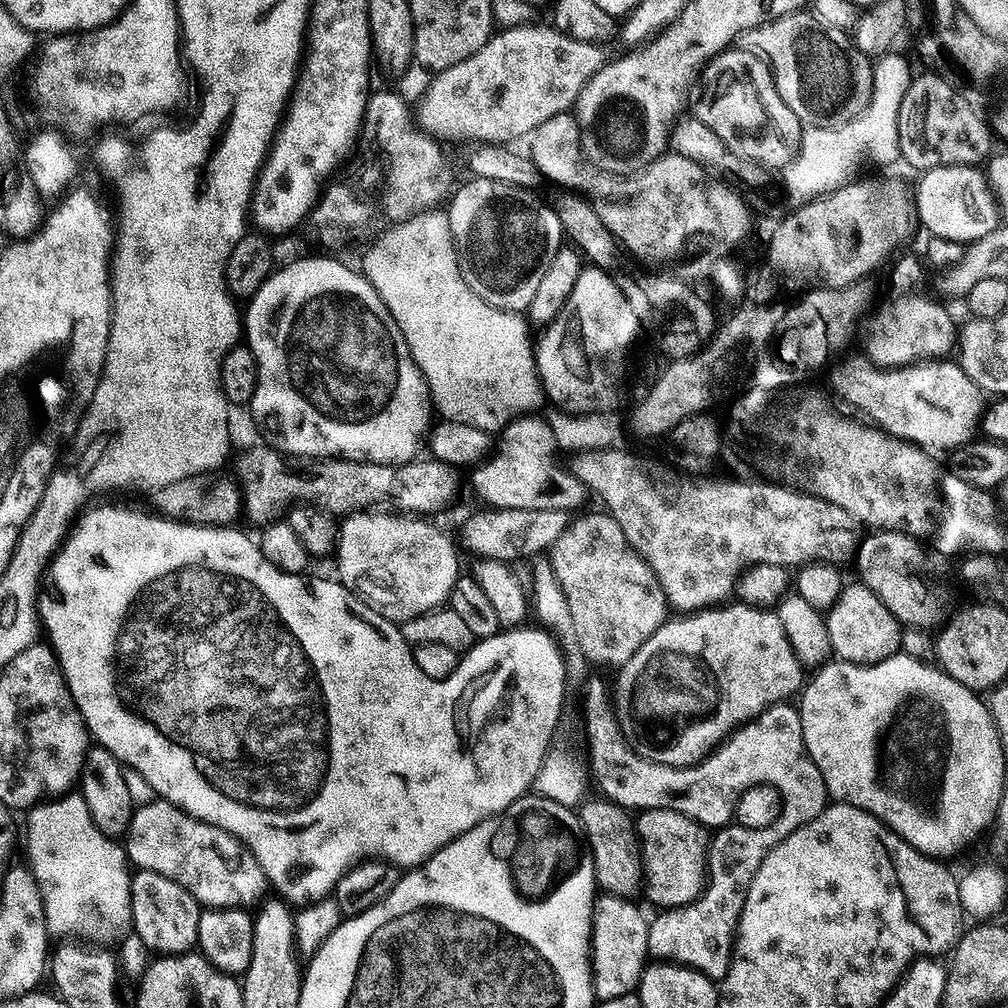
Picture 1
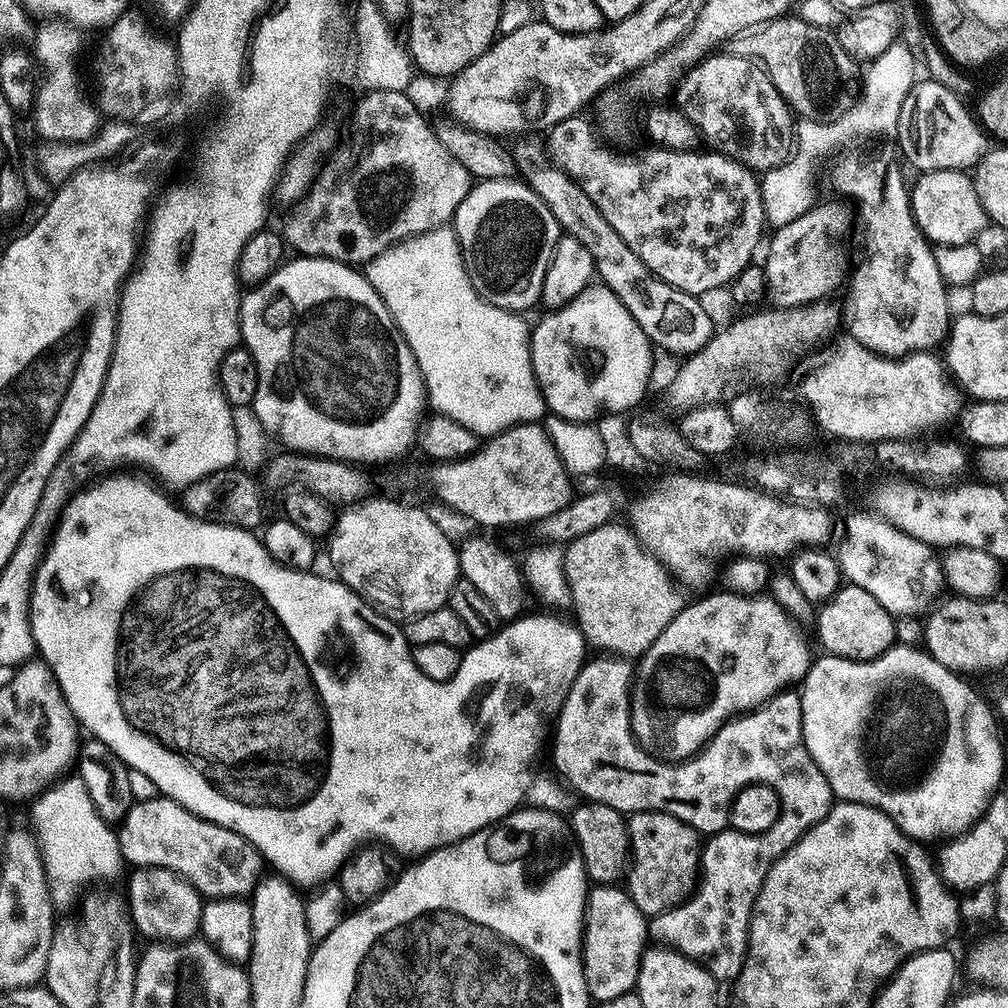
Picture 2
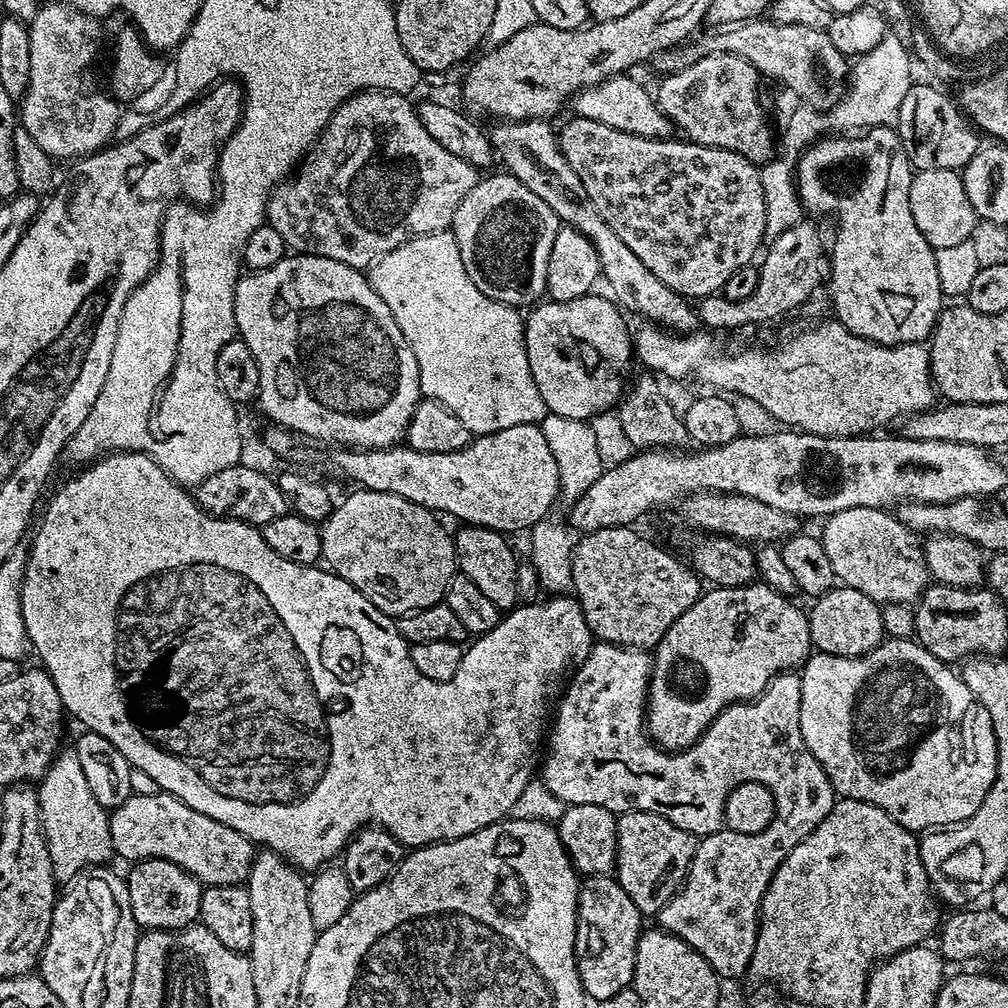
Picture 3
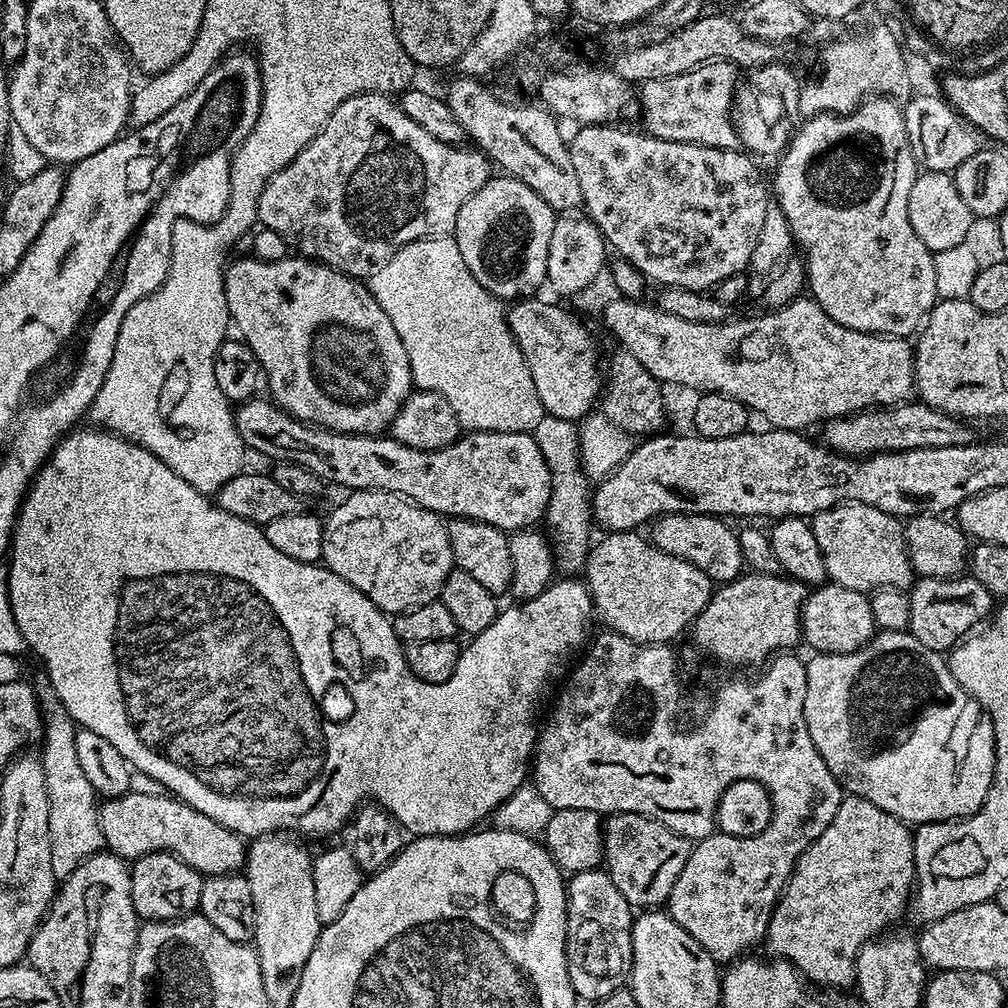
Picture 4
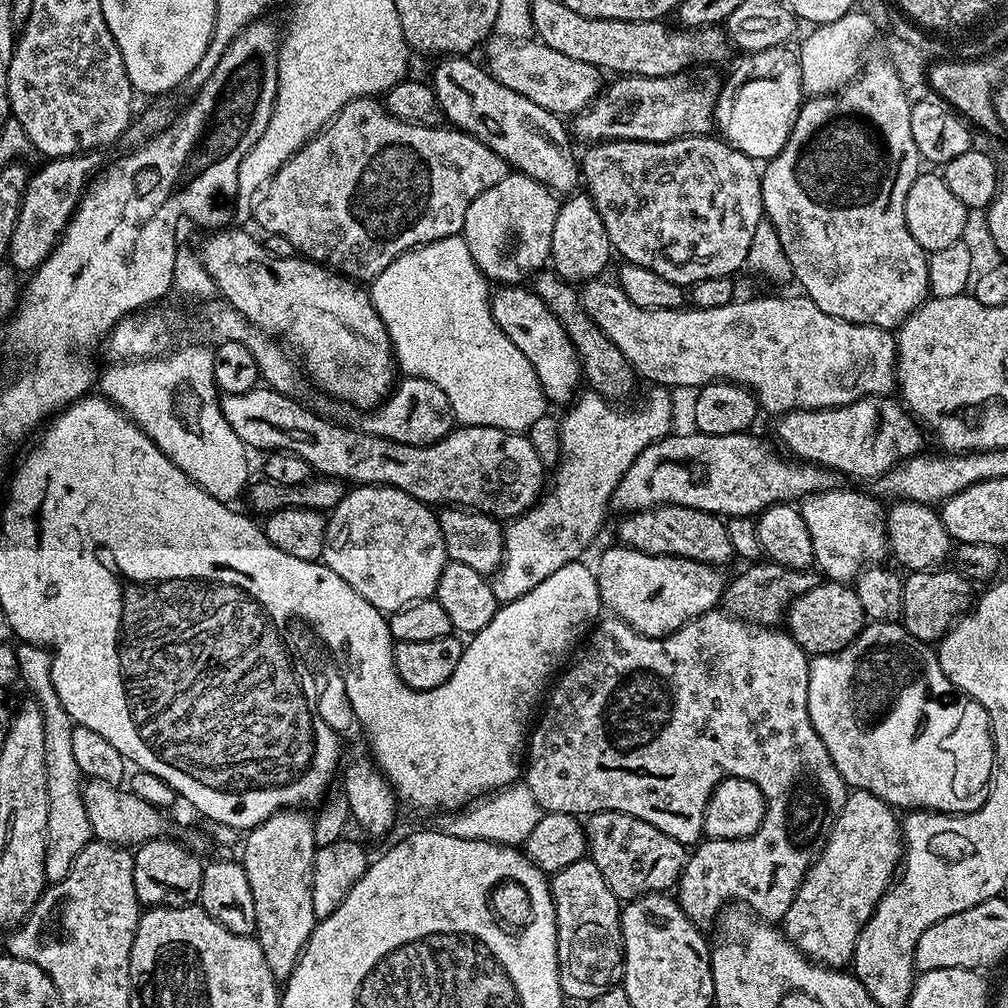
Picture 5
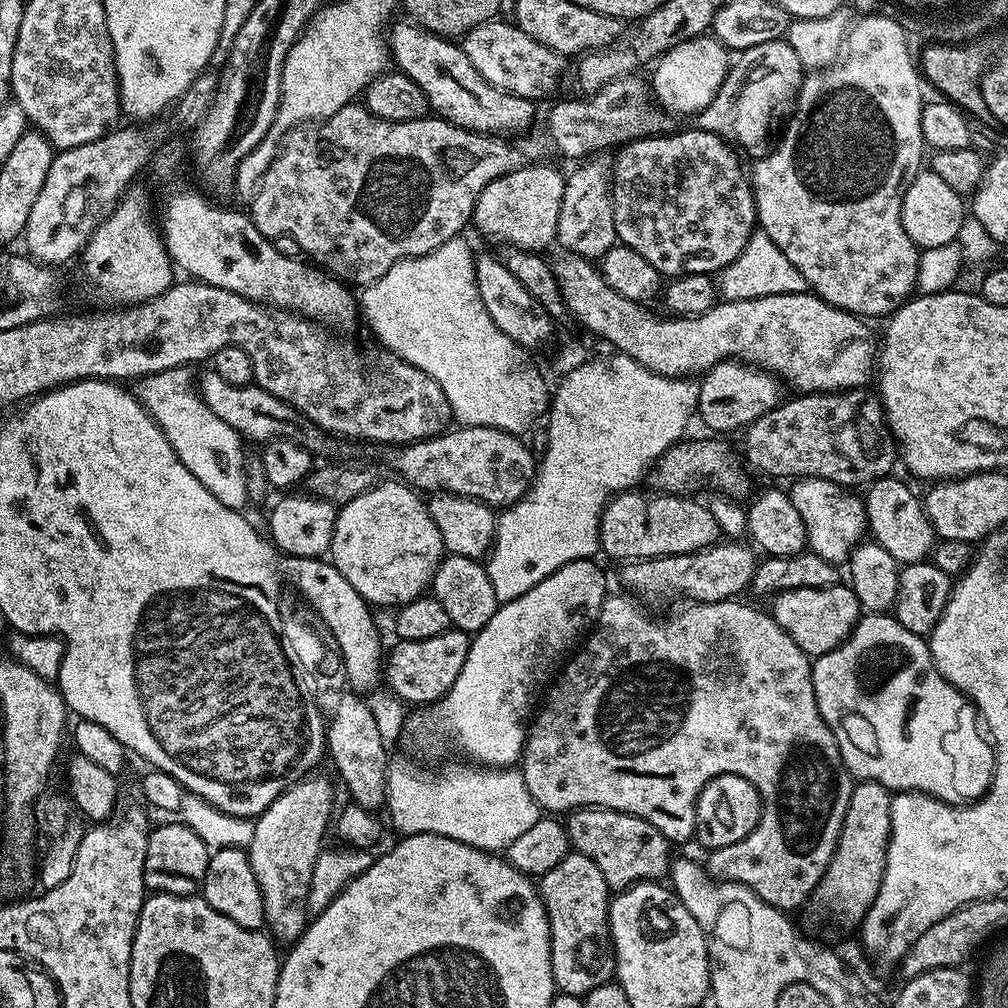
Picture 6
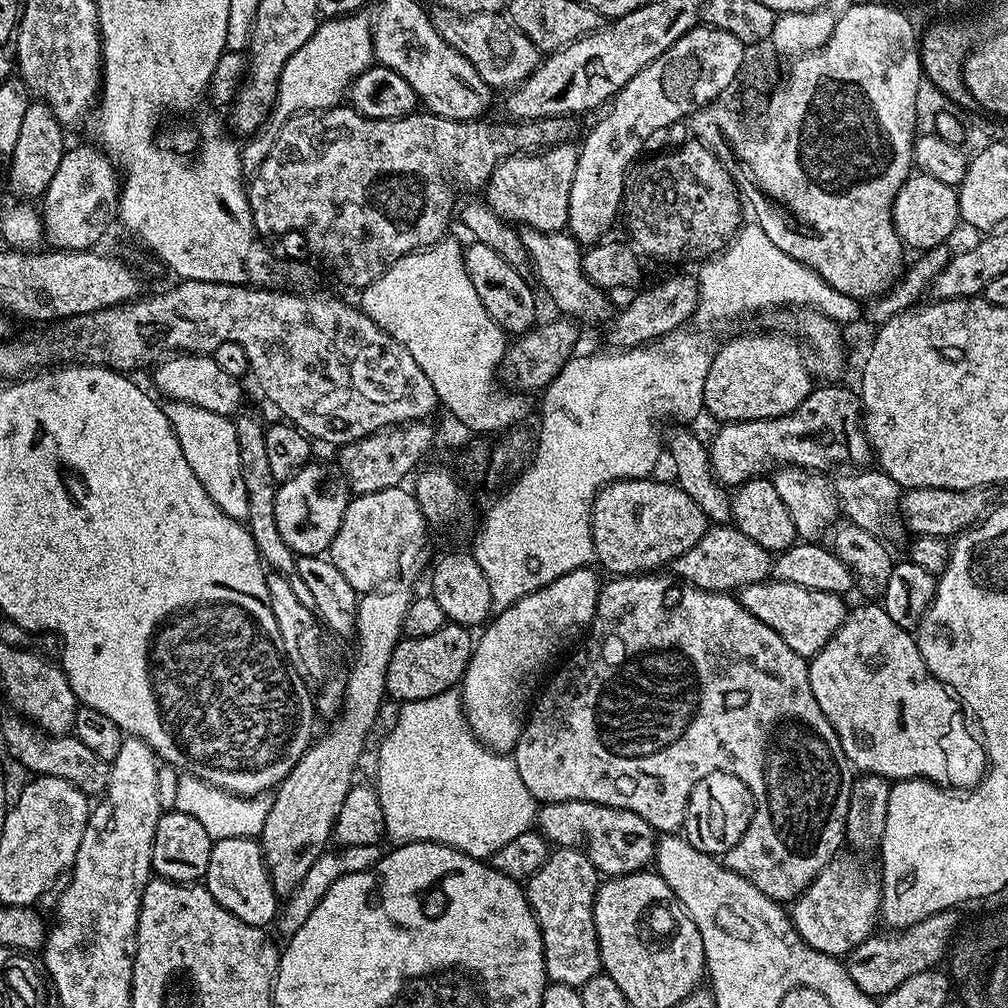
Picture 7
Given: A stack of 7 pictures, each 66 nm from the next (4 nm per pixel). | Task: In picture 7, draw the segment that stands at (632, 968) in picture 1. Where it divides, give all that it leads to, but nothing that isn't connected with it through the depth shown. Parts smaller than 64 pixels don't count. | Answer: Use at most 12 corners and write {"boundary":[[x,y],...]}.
{"boundary":[[561,847],[527,877],[553,984],[602,970],[594,926],[601,873]]}

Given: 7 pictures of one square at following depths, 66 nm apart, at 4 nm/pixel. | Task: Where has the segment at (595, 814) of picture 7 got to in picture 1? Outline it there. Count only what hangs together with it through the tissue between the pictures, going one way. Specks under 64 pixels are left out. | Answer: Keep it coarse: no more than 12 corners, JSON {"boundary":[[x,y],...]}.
{"boundary":[[668,808],[647,813],[652,876],[668,906],[700,897],[709,829]]}

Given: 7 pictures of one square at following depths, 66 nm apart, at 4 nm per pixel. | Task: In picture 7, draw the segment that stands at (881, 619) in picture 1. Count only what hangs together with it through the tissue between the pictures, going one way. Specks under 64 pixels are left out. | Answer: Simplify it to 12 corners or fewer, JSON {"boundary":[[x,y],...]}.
{"boundary":[[775,578],[739,589],[743,608],[805,658],[850,611],[844,596]]}

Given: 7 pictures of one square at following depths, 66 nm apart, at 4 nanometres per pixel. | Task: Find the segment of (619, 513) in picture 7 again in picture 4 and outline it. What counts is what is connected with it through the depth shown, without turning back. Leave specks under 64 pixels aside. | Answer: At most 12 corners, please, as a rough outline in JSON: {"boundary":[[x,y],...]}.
{"boundary":[[703,512],[651,525],[658,550],[698,566],[717,585],[746,565],[737,529]]}

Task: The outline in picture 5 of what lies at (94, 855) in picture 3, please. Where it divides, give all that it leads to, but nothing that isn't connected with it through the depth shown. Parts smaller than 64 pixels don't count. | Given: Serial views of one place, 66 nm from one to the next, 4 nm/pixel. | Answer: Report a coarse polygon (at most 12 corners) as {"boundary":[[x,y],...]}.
{"boundary":[[15,645],[46,734],[46,878],[64,880],[94,837],[74,725],[52,654]]}

